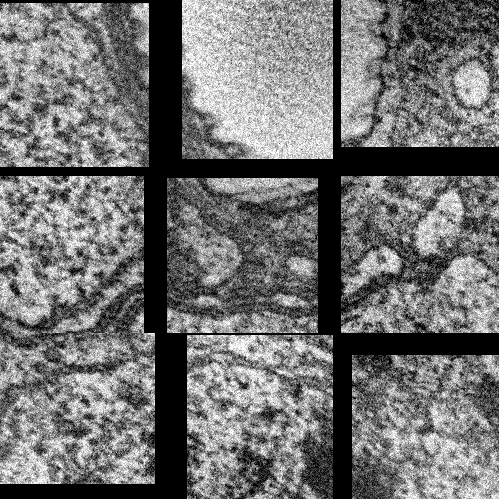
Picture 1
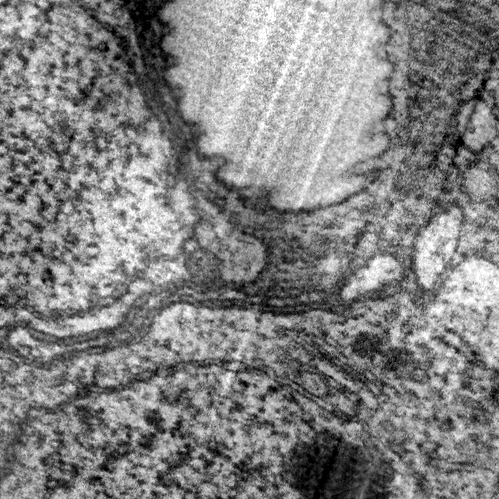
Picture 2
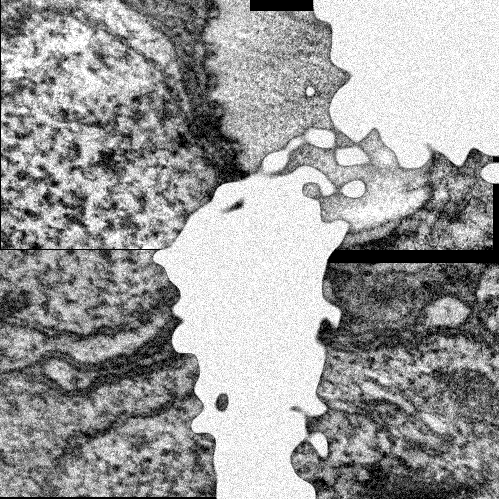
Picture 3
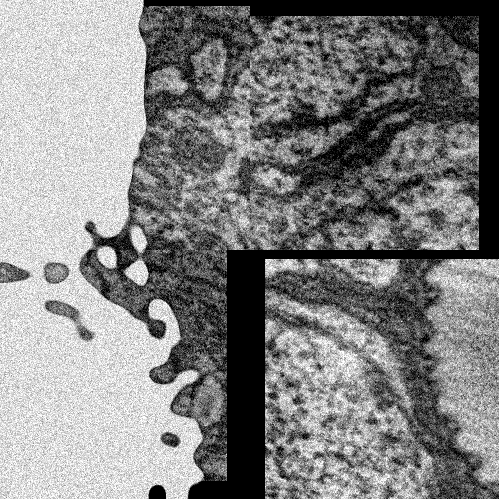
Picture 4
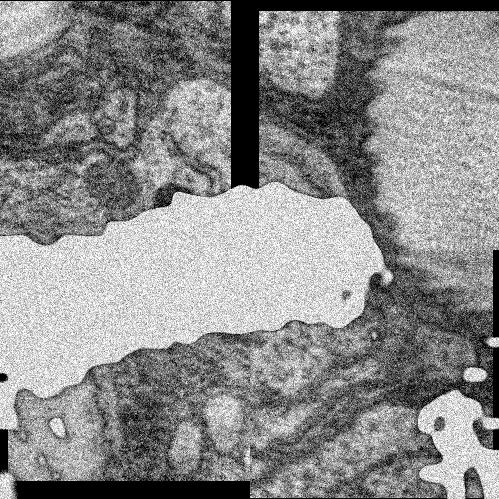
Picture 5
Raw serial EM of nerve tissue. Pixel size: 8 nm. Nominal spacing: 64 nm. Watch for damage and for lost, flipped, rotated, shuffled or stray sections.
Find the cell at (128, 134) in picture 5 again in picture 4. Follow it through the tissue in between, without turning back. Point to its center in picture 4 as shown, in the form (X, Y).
(209, 66)

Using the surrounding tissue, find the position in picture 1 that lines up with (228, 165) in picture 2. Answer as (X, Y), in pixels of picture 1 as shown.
(232, 150)

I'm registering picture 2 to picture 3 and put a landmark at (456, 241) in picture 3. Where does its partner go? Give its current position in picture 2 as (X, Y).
(412, 217)

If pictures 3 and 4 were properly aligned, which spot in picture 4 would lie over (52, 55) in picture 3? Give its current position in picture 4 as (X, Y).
(269, 350)

